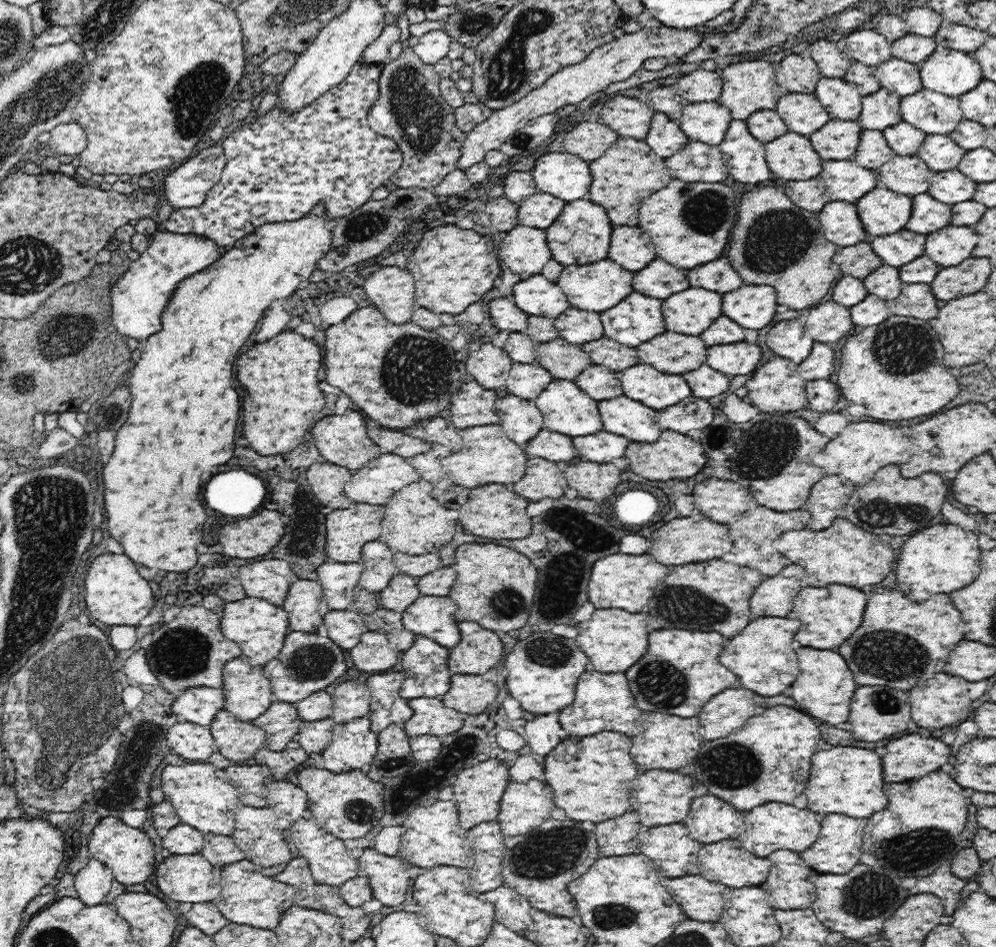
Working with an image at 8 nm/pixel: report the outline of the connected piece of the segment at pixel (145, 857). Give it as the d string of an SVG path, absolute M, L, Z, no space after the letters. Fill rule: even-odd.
M108 816L99 822L92 832L88 848L90 848L90 858L99 860L106 867L110 867L114 878L120 884L140 884L140 882L146 882L148 877L154 873L155 851L150 838L144 829L132 828L119 818Z

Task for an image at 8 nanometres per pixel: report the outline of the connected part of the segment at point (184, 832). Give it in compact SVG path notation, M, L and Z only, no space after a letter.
M181 822L168 829L168 833L162 838L163 847L172 855L201 854L204 848L204 836L205 833Z

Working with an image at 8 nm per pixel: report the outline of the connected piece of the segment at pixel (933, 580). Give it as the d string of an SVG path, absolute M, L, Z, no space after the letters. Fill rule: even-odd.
M936 524L916 532L908 542L904 542L896 580L900 590L910 596L910 600L928 600L930 594L946 594L960 590L976 580L980 574L980 546L974 532L964 532L960 526Z

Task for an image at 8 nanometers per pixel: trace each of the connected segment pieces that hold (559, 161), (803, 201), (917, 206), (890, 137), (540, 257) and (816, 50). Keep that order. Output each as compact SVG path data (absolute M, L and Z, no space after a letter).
M546 153L531 170L537 189L565 203L587 198L593 179L589 161L570 153Z
M820 176L798 182L786 182L783 193L790 196L796 206L815 213L819 213L828 202L826 185Z
M928 193L913 196L912 200L913 211L906 230L926 235L951 224L952 206L938 202Z
M903 121L893 127L885 128L883 133L891 149L900 156L916 155L927 135L913 124Z
M524 225L509 230L496 250L504 265L523 277L540 275L540 270L552 260L544 230Z
M826 40L812 41L805 55L816 61L819 72L824 78L844 79L846 71L853 63L848 55L843 53L841 44Z

